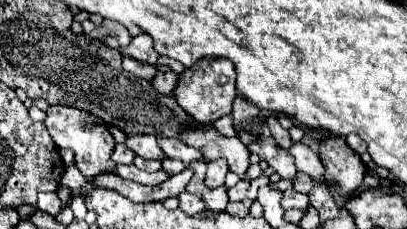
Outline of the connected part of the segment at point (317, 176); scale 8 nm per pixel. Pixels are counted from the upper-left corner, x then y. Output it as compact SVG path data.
M294 142L290 148L290 154L294 158L296 170L312 176L314 180L324 180L324 166L322 166L320 158L310 150L310 146Z

